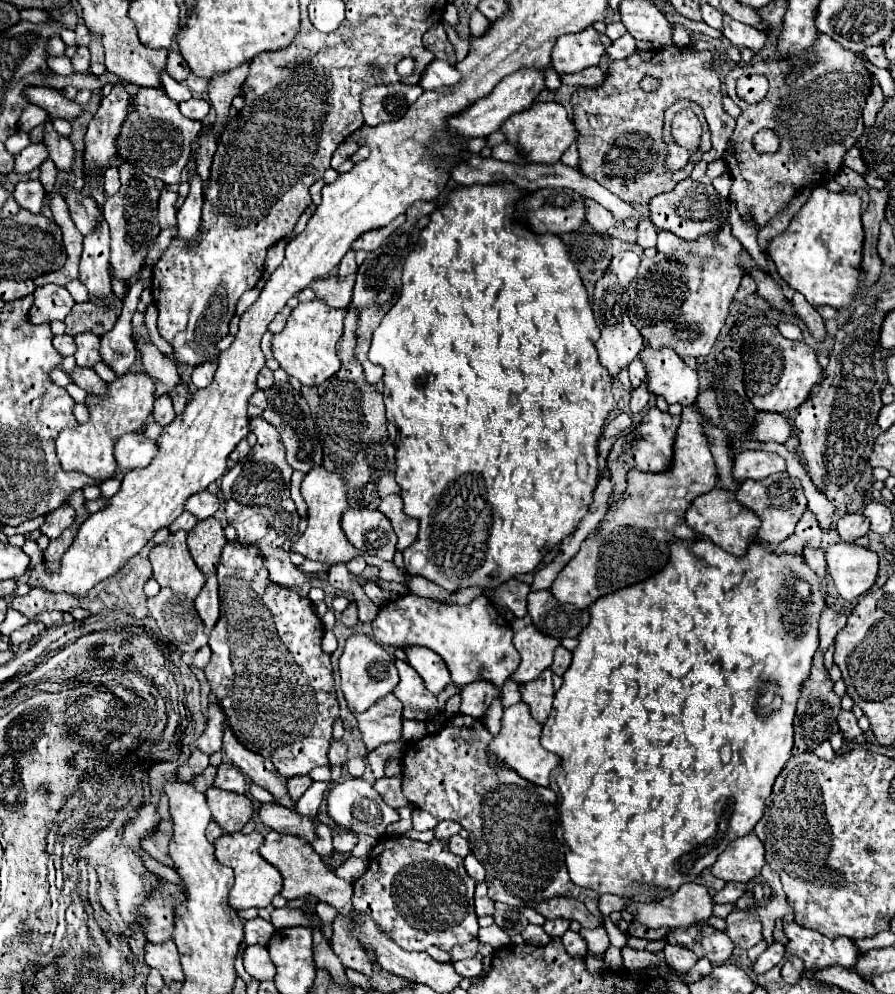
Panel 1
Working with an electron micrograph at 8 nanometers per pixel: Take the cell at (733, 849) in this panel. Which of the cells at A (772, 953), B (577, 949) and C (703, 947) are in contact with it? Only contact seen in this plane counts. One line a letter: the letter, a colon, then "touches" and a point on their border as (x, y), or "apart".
A: apart
B: apart
C: apart

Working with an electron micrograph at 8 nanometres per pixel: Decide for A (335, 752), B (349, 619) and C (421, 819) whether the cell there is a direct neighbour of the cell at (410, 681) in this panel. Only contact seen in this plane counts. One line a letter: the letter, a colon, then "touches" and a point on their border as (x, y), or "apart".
A: apart
B: apart
C: apart

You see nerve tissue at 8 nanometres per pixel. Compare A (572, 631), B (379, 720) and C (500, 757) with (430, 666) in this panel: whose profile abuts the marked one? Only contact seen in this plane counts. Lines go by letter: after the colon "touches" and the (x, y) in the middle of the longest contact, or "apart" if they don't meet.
A: apart
B: apart
C: apart

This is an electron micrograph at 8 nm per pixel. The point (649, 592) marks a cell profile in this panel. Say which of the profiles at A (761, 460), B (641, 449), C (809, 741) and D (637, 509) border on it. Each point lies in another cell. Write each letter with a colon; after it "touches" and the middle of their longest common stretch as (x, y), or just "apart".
A: apart
B: apart
C: touches (797, 699)
D: touches (650, 576)

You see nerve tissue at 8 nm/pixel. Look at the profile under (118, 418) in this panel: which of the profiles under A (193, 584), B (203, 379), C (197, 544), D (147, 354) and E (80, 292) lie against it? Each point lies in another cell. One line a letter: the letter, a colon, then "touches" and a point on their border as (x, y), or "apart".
A: apart
B: apart
C: apart
D: touches (150, 375)
E: apart

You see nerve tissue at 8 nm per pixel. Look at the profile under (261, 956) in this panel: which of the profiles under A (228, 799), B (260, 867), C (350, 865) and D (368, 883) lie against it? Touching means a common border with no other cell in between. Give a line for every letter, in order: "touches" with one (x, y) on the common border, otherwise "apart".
A: apart
B: apart
C: apart
D: apart

